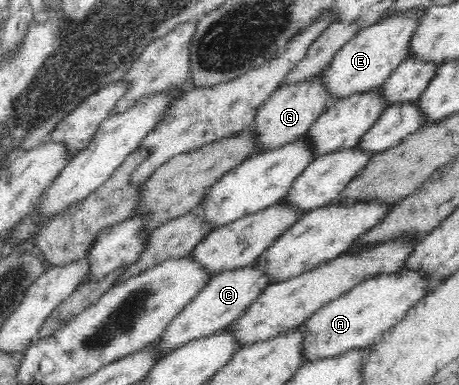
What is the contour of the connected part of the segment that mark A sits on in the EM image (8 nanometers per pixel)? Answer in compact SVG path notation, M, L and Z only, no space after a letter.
M397 272L390 275L379 275L354 286L343 296L325 303L325 306L322 306L301 325L302 356L304 360L317 361L337 357L340 354L347 353L348 350L356 349L357 347L367 348L370 344L378 342L385 331L402 321L410 307L424 299L441 282L443 280L430 280L429 277L422 276L421 272Z

